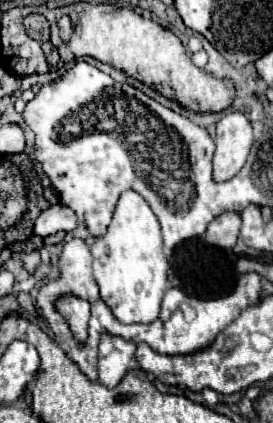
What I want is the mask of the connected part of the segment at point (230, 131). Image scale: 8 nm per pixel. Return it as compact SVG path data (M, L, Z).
M227 112L217 122L215 136L215 158L213 158L213 178L225 182L233 178L247 162L249 148L253 144L253 128L243 112Z

